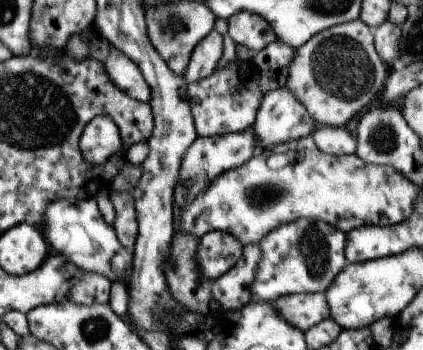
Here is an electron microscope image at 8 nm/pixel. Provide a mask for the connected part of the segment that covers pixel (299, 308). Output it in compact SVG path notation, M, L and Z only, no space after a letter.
M323 292L281 296L274 303L277 313L301 332L328 318L327 301Z

